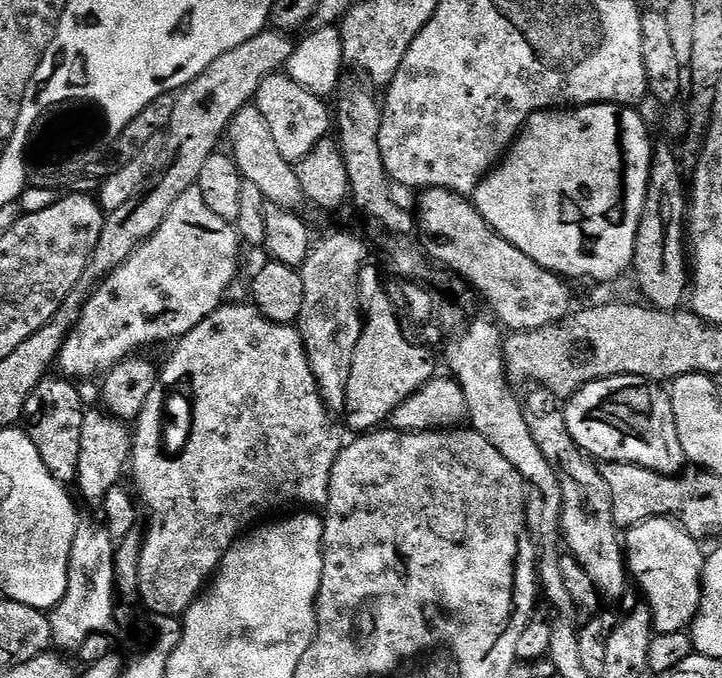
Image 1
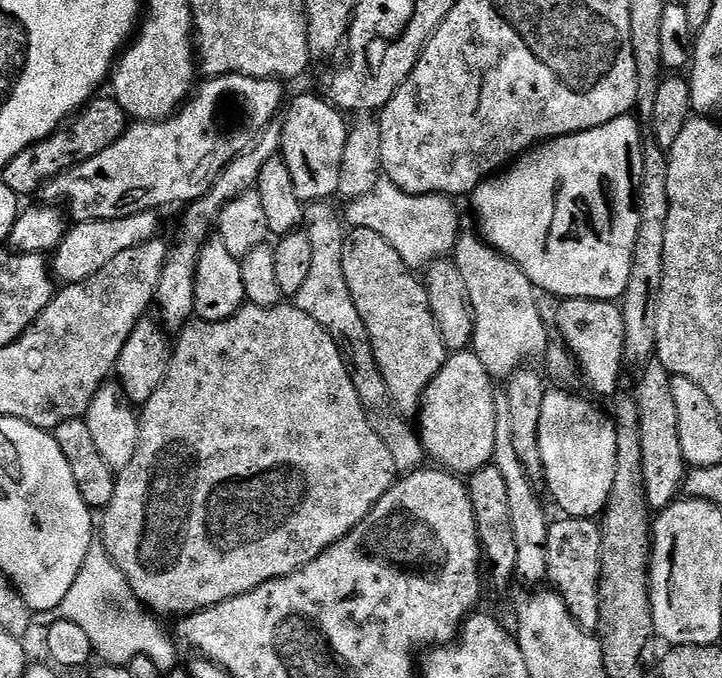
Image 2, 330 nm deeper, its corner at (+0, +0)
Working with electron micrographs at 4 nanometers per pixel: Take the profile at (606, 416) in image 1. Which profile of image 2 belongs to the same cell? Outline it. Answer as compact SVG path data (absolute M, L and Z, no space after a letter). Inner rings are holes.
M560 386L549 387L542 403L538 424L538 450L544 466L542 476L548 482L553 502L564 516L596 518L601 515L614 486L618 458L616 421L586 397L563 390Z

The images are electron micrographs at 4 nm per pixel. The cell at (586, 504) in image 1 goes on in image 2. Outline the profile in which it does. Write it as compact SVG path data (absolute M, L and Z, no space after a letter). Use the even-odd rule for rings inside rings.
M461 231L456 240L454 259L458 266L458 274L462 274L462 282L466 284L466 294L472 307L474 334L472 335L471 351L476 352L483 366L493 378L509 378L518 369L525 367L527 356L536 356L547 352L550 339L548 328L544 325L544 316L540 313L540 304L536 301L538 289L526 278L524 271L513 262L509 256L504 256L498 249L492 247L483 235L475 231Z

